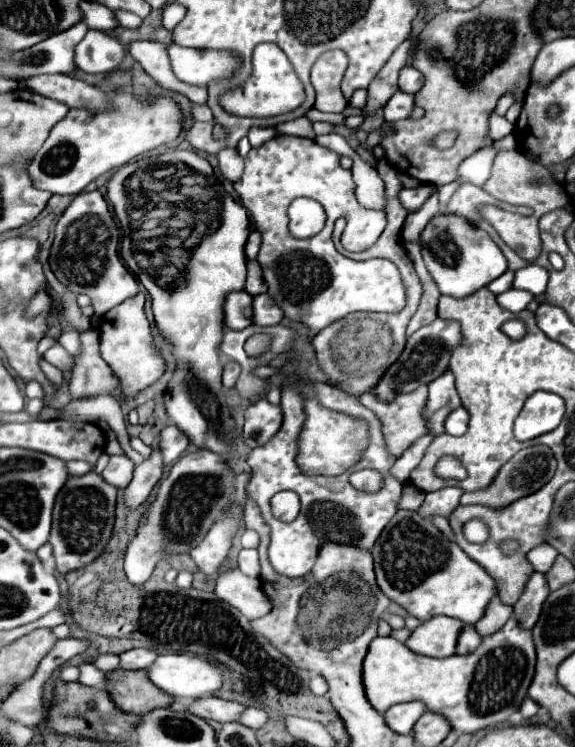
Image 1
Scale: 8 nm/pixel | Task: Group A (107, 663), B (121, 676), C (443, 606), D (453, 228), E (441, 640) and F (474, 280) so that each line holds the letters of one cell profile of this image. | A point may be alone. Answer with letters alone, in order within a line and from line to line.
A
B
C
D F
E

